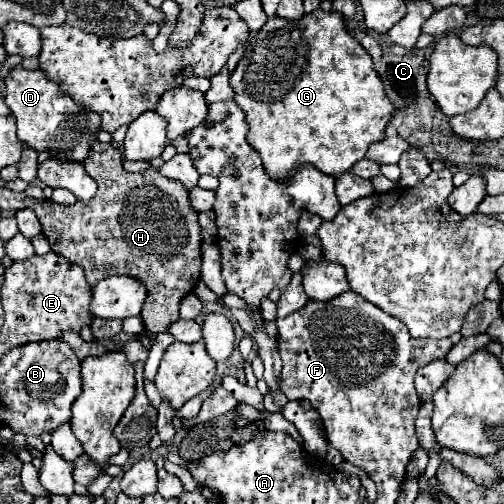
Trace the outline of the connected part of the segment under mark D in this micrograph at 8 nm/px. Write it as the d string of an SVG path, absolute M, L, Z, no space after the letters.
M18 64L10 68L4 82L6 106L16 116L18 138L26 146L38 152L50 150L52 156L66 160L84 160L88 156L88 148L94 142L94 132L100 130L100 116L84 112L84 108L76 106L70 96L62 96L58 84L48 80L42 70L26 70Z

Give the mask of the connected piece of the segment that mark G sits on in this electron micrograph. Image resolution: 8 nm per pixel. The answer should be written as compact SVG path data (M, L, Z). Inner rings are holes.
M316 10L312 14L304 14L300 20L284 20L284 18L270 18L268 24L264 24L260 28L260 32L254 32L250 34L250 40L248 40L248 46L244 50L244 56L240 58L238 66L234 68L234 72L230 74L230 86L234 90L234 100L240 104L240 108L246 112L246 122L250 126L248 130L248 144L260 154L262 158L262 164L266 168L266 172L274 178L286 178L294 168L298 168L300 164L314 164L318 170L322 170L324 174L330 174L330 176L336 176L336 174L342 174L342 172L348 172L352 168L352 164L356 164L358 160L364 158L364 152L368 150L368 146L372 142L380 142L386 134L384 134L384 128L394 112L394 106L390 104L388 96L384 94L384 86L382 86L382 80L380 76L376 74L374 66L372 66L372 58L370 54L362 48L362 44L350 36L346 24L344 24L344 18L336 12L336 10L330 10L330 12L324 12L324 10Z

